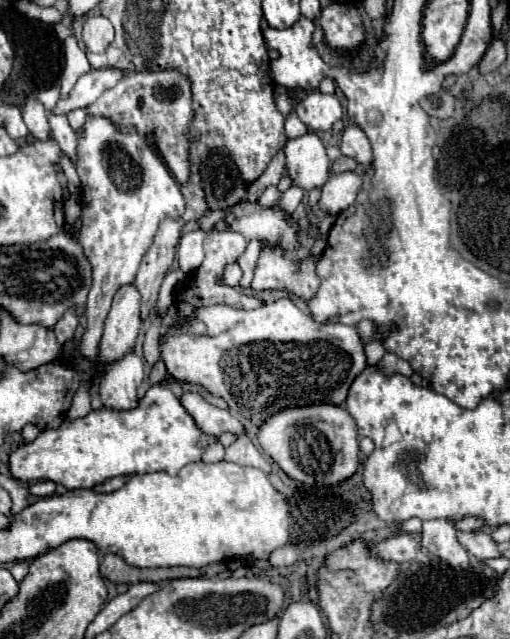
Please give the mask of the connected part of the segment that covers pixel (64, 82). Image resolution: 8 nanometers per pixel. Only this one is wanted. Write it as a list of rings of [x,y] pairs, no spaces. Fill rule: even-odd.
[[[74,36],[66,38],[64,54],[66,54],[66,68],[64,68],[64,74],[62,74],[62,80],[60,80],[60,96],[66,98],[68,92],[74,88],[78,76],[82,76],[82,72],[90,70],[90,64],[88,64],[86,54],[78,48]]]

